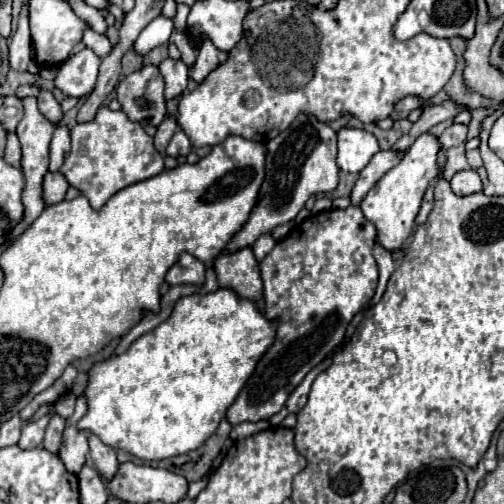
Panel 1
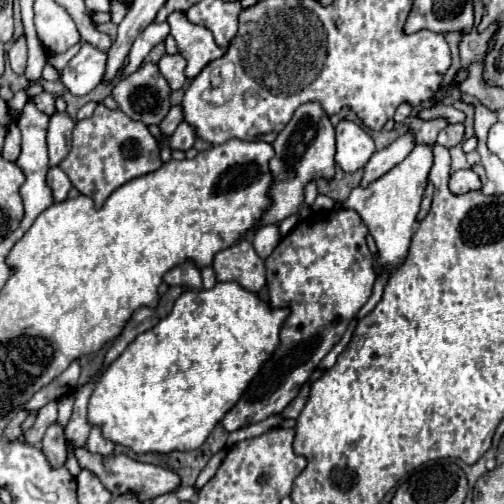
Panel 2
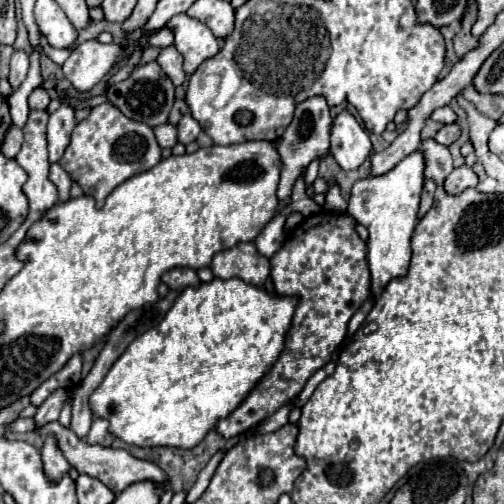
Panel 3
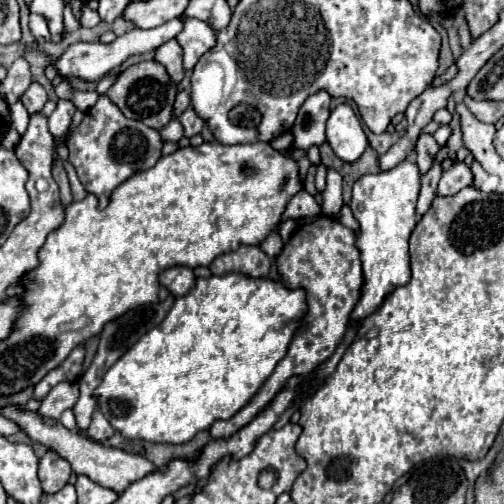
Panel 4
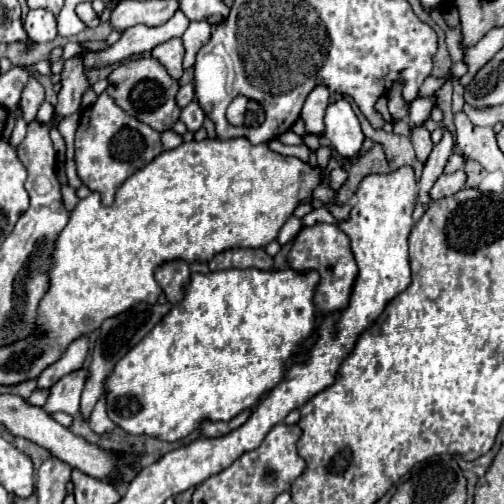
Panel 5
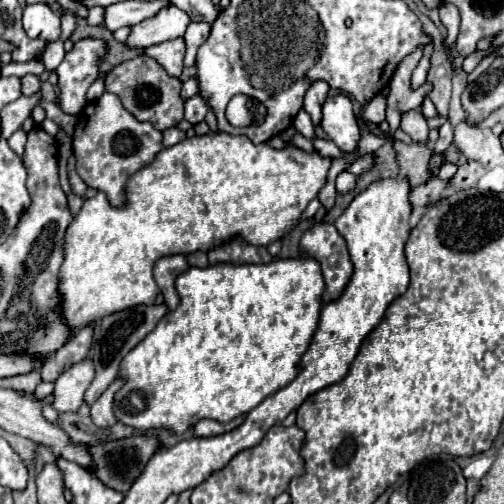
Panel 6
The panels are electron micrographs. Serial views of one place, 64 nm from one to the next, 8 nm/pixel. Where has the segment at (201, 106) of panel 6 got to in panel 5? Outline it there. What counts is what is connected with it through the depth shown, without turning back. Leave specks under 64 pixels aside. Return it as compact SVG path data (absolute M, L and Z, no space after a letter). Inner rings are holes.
M196 100L190 102L188 108L184 108L184 110L180 112L180 120L186 124L186 128L188 128L190 132L196 132L196 130L202 126L204 118L206 118L206 116L204 116L202 108L196 104Z

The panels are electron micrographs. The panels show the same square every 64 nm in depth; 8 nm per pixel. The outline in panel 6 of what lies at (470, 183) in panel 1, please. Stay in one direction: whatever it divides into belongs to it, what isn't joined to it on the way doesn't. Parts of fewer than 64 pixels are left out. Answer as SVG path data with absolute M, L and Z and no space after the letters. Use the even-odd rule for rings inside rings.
M430 178L426 184L420 184L418 188L412 188L412 192L410 192L410 202L412 202L412 206L436 204L440 198L444 198L446 188L448 188L448 180Z

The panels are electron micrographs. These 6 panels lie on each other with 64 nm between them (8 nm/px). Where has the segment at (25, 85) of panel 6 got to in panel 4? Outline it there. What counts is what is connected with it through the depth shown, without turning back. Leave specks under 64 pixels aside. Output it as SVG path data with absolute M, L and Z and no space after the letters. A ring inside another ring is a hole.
M32 82L32 84L30 84L30 88L22 94L22 102L24 102L24 106L28 108L28 112L30 112L30 114L34 114L34 112L42 110L42 108L44 108L44 104L48 102L46 90L44 90L38 82Z

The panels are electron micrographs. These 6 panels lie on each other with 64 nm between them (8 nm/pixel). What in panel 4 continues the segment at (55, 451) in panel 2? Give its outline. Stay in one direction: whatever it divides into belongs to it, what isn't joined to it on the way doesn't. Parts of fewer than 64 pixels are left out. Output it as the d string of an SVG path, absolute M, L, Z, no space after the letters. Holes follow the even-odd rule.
M48 450L42 458L40 458L40 468L38 468L38 476L42 480L42 488L46 492L58 492L70 478L72 468L70 464L60 458L56 452Z

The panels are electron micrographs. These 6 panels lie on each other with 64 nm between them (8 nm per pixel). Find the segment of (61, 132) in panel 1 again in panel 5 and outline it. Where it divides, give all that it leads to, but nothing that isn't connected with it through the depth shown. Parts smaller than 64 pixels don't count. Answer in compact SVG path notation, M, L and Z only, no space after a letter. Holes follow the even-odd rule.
M72 58L66 62L62 72L62 90L58 94L58 104L54 106L54 114L60 118L66 118L80 110L80 98L82 92L88 88L84 66L80 64L80 58Z

